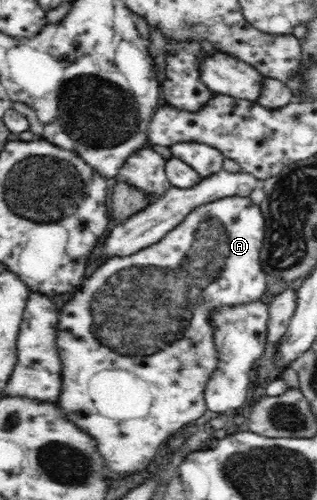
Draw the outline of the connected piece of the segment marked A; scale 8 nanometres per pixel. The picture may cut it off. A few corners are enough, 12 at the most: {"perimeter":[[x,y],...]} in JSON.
{"perimeter":[[250,197],[59,309],[57,404],[106,481],[206,412],[209,314],[267,295]]}

